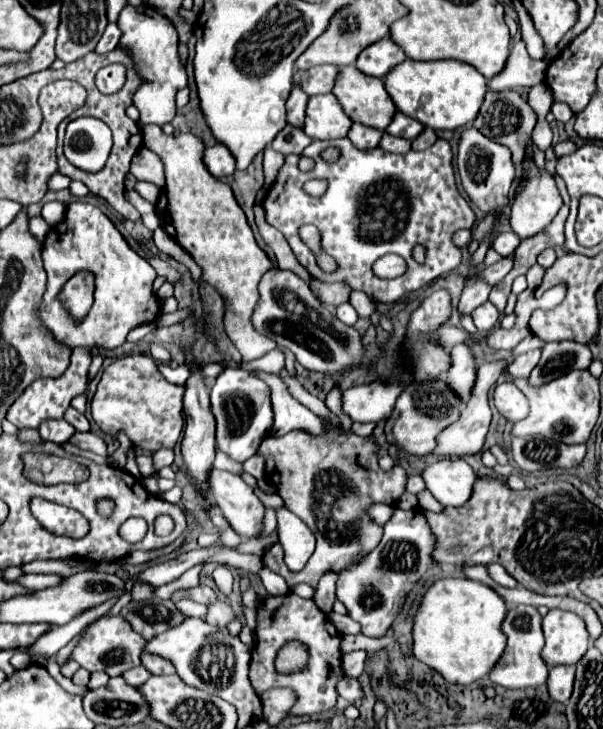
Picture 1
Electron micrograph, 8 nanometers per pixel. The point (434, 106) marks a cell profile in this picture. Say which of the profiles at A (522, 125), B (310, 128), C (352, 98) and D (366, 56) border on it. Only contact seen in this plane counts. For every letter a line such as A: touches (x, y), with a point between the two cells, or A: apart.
A: touches (479, 107)
B: apart
C: touches (389, 94)
D: touches (394, 66)

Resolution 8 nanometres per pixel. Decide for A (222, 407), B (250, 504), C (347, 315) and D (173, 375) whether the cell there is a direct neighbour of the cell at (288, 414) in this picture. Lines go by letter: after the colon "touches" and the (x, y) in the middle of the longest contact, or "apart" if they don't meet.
A: touches (270, 393)
B: apart
C: apart
D: apart

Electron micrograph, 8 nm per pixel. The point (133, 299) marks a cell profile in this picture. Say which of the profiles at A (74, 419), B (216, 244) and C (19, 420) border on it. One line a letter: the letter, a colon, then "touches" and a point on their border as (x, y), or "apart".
A: apart
B: apart
C: touches (82, 347)

